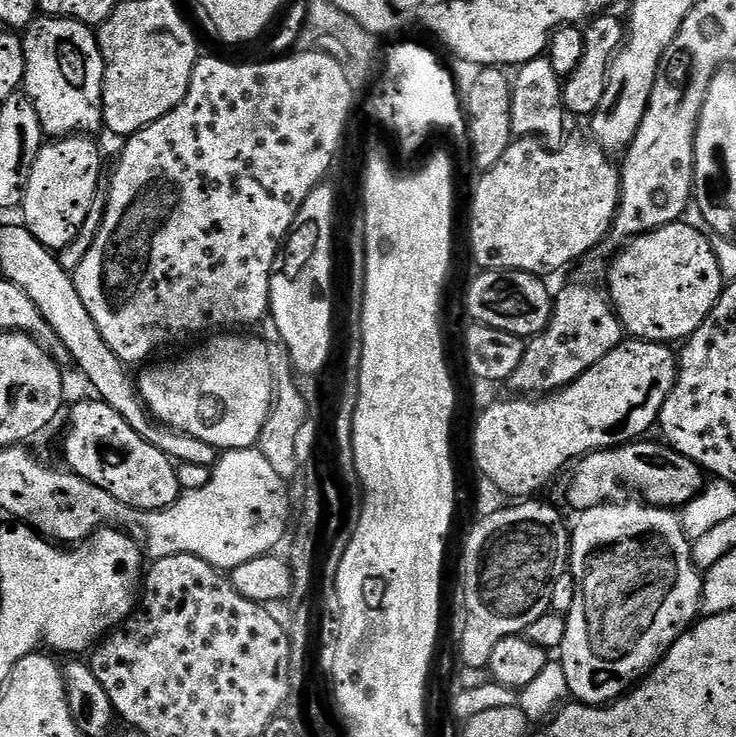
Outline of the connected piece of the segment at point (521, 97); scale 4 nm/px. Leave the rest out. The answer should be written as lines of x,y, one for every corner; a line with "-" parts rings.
547,55
519,65
517,76
512,80
512,134
516,138
535,138
549,150
564,147
564,90
562,77
555,72

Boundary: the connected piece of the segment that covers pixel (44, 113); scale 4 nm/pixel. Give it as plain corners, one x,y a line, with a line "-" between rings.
37,18
23,33
23,95
38,110
45,137
63,138
77,134
96,134
104,123
102,86
104,59
97,33
77,20

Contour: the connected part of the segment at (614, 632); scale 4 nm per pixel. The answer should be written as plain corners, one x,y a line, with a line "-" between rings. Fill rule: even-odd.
639,499
636,500
628,500
625,504
605,502
595,504
593,508
583,509
577,515
580,517
577,518
576,525
573,523
570,528
568,568
577,583
574,602
571,603
571,608
565,617
567,622
566,635
563,638
562,646
558,650
558,662
562,666
563,674
566,677
569,693
579,703
592,707
606,706
627,693
637,681
656,666
660,657
667,652
668,647
696,623
702,612
704,578
701,570
692,561
693,541
689,540
686,533
684,533
684,527
679,515
671,508
658,508
654,504
641,502

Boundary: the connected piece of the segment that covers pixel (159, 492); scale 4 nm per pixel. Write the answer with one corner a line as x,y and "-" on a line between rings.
99,398
92,400
80,400
68,412
68,429
64,432
64,460
67,471
80,476
86,482
94,482
106,494
118,498
121,506
128,510
139,510
142,512
153,512
171,506
182,491
178,478
176,477
176,464
158,446
150,446
134,430
130,430
130,422
118,414
110,406
106,406

